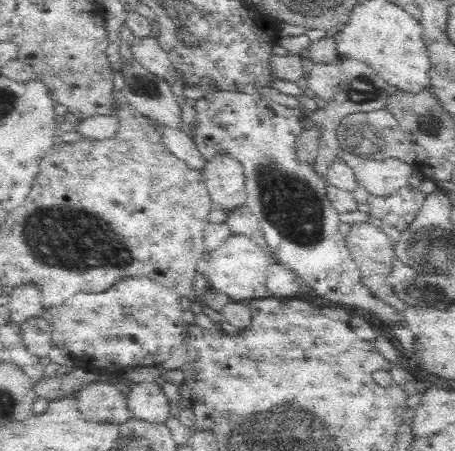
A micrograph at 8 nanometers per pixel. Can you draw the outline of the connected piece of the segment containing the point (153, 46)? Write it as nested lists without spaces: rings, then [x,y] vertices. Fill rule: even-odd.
[[[135,35],[132,41],[132,53],[134,60],[149,68],[149,71],[164,81],[170,81],[172,62],[168,59],[168,54],[160,47],[158,38]]]

